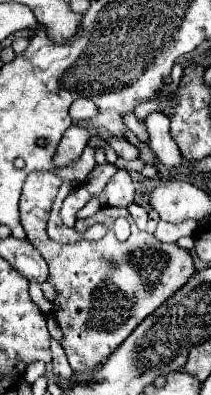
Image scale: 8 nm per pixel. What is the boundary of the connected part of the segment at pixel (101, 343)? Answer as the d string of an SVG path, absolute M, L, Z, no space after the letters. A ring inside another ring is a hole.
M33 172L27 176L21 194L21 224L27 238L43 252L49 266L49 282L57 288L53 314L65 334L63 348L75 372L91 372L113 352L149 314L155 312L169 296L181 290L195 274L191 254L177 246L159 242L153 234L143 232L131 220L125 208L101 208L95 216L77 220L75 230L83 232L95 222L109 228L107 236L99 242L79 240L75 244L59 244L47 236L47 220L53 200L59 190L59 176L53 172ZM125 216L131 220L131 236L119 242L113 234L113 222Z

